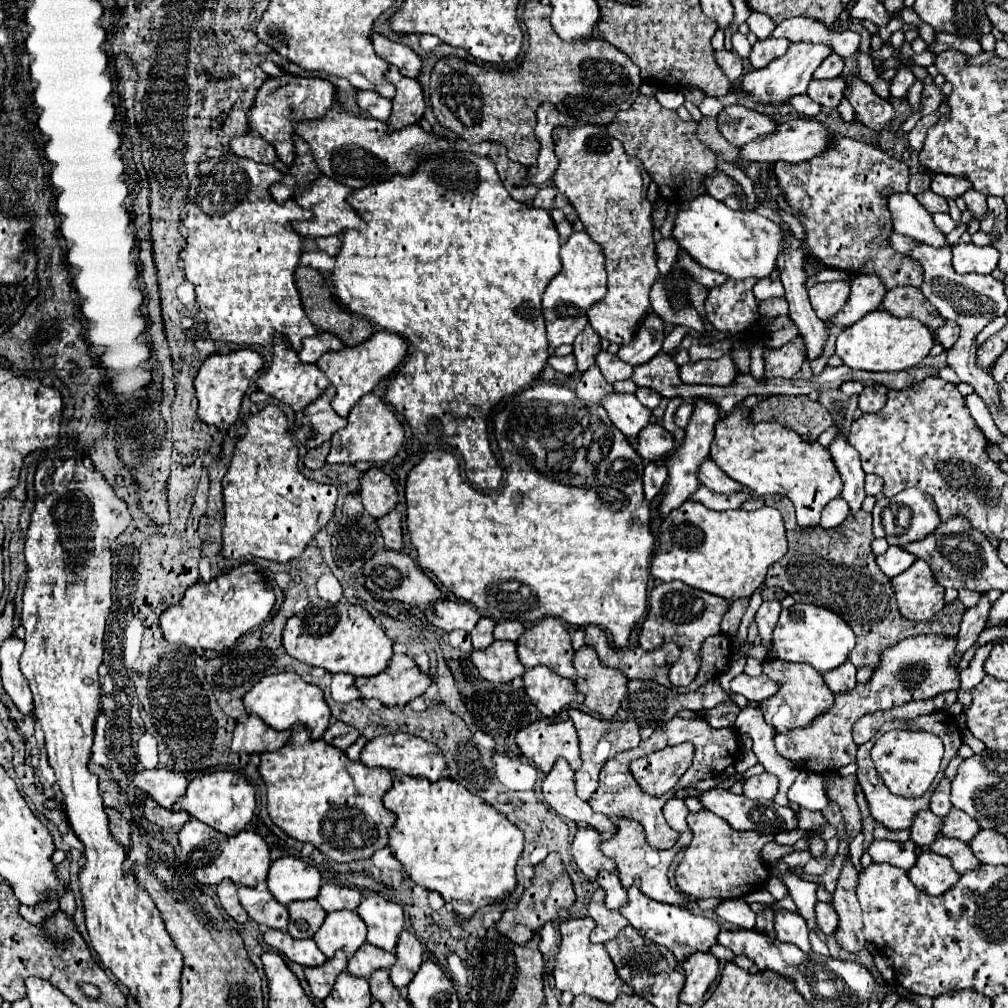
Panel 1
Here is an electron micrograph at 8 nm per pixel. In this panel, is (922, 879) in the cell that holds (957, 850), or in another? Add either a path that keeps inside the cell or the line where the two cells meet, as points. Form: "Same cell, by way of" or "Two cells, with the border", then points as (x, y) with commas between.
Two cells, with the border (931, 851), (933, 853), (938, 853), (939, 855), (944, 855), (945, 857), (948, 857), (953, 862), (953, 867), (955, 868), (955, 871), (961, 874)

